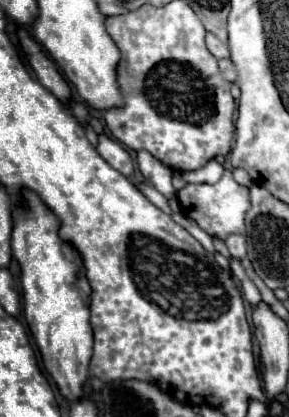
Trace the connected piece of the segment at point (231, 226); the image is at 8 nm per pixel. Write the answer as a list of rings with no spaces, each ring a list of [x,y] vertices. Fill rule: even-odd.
[[[225,171],[221,181],[217,181],[215,185],[193,185],[193,183],[185,185],[177,193],[177,199],[179,199],[183,215],[193,219],[211,237],[225,241],[233,233],[245,233],[245,213],[251,205],[249,189],[235,183],[231,171]]]

